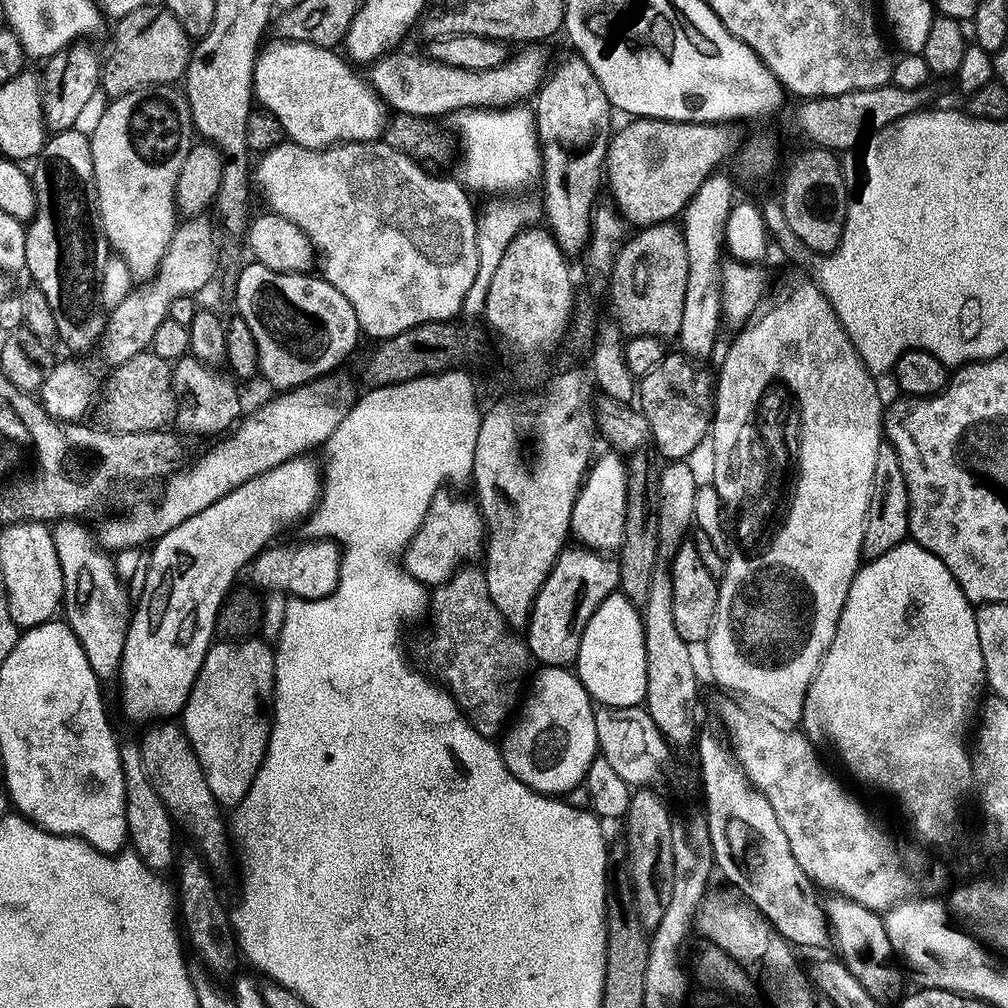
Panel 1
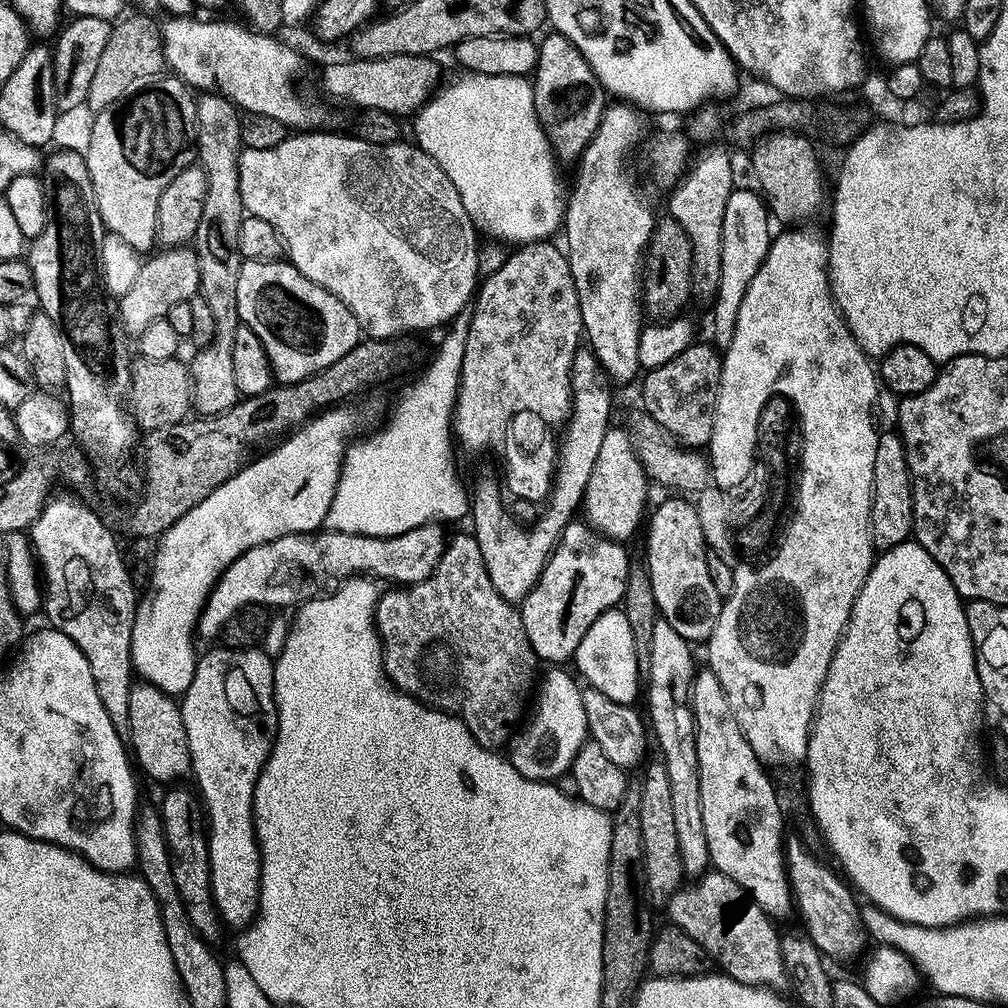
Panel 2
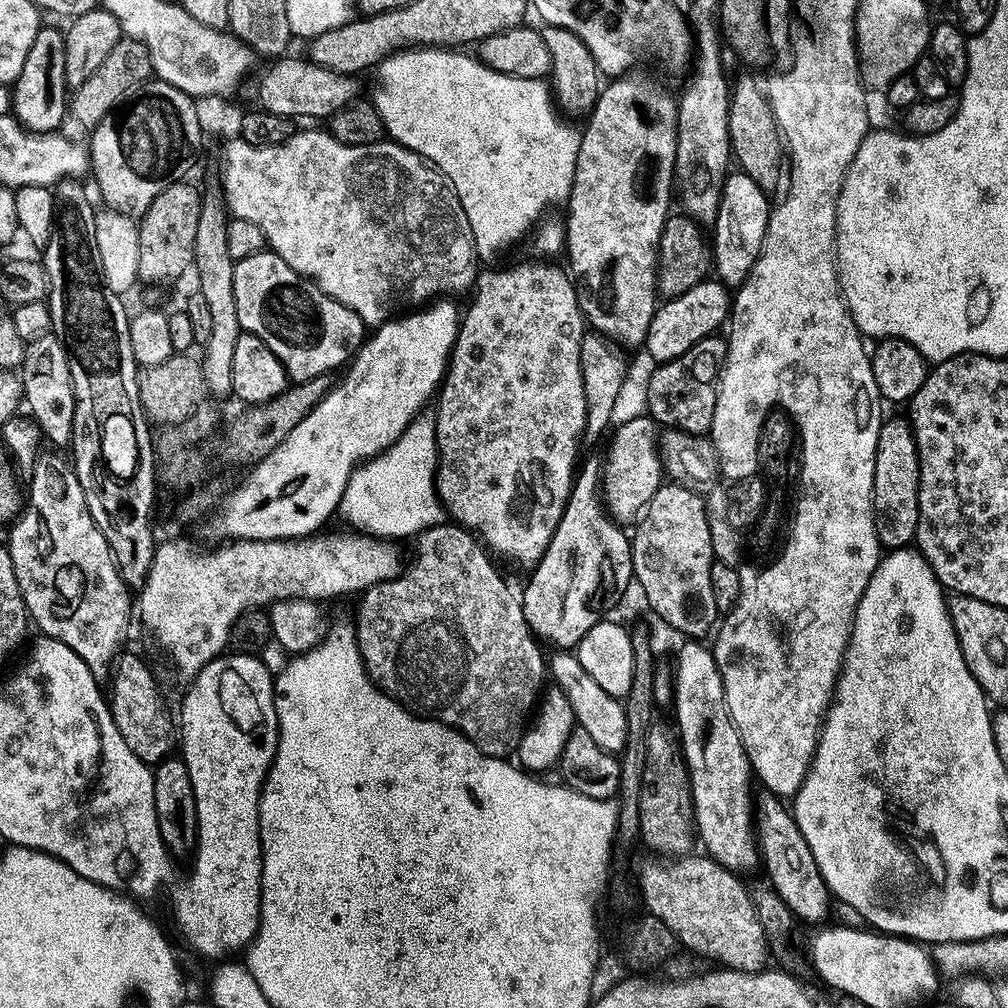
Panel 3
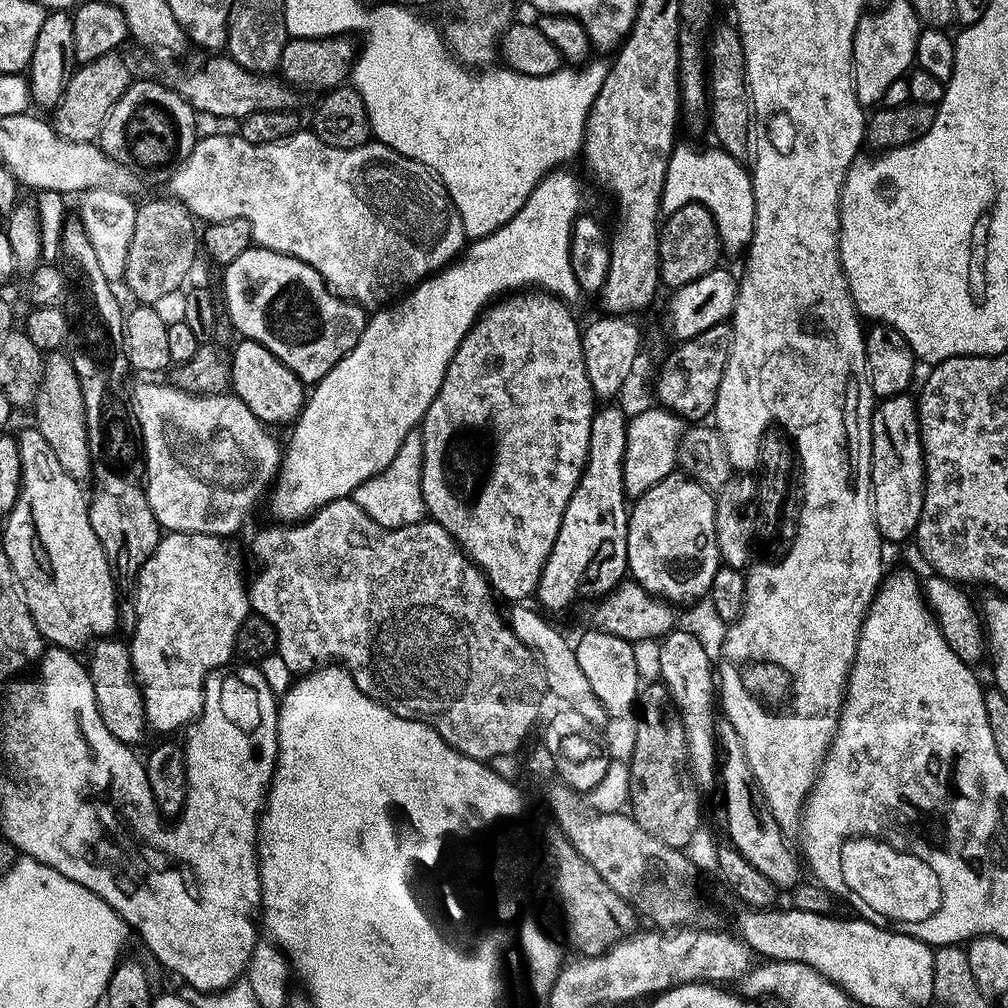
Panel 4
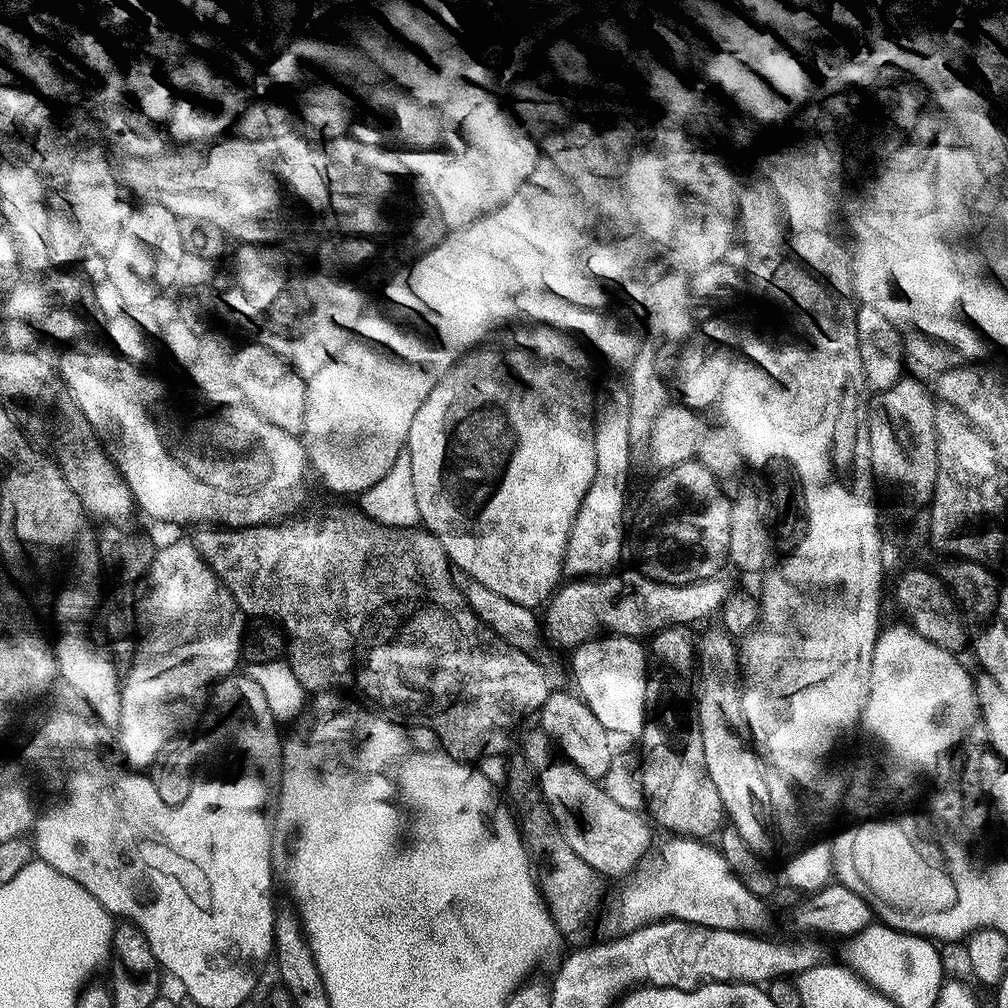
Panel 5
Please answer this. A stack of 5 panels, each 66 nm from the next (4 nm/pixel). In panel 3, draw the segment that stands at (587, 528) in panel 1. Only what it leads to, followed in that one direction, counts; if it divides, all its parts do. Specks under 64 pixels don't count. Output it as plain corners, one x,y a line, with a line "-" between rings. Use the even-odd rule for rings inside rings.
641,414
625,424
617,423
608,444
608,457
602,460
602,499
608,515
621,526
632,526
648,508
650,498
665,479
664,465
660,462
658,425
651,416
-
629,524
629,525
628,525

